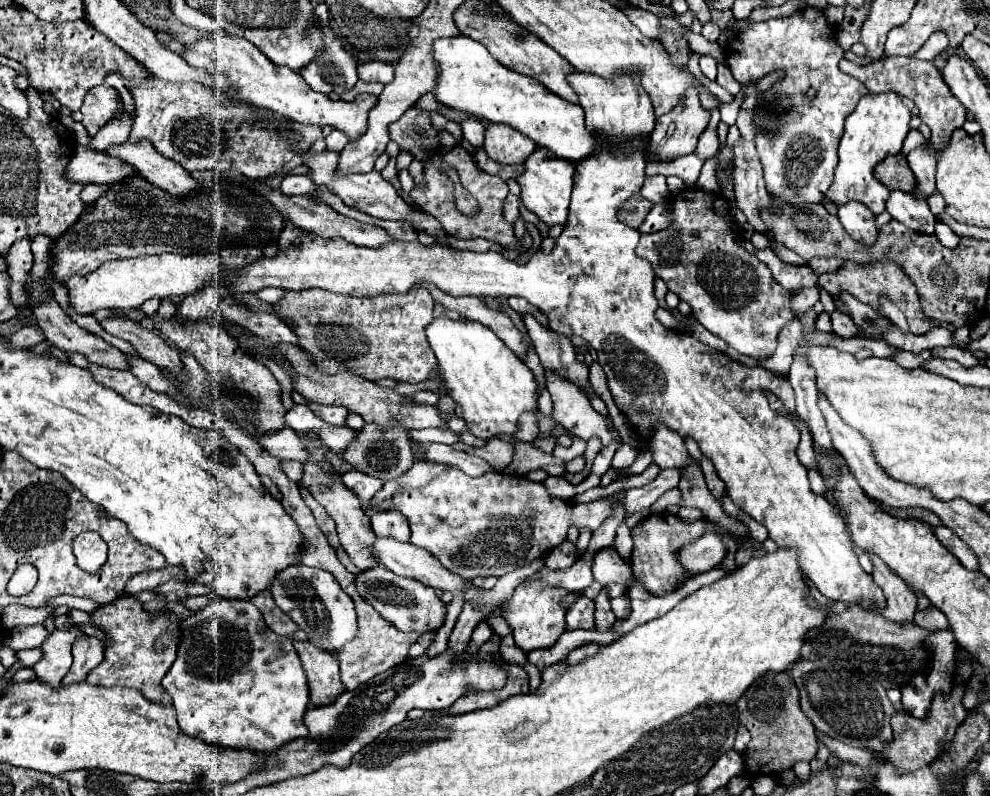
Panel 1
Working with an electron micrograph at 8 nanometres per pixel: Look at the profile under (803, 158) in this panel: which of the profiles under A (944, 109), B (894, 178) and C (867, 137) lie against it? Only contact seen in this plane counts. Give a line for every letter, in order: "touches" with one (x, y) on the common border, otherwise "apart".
A: touches (853, 76)
B: apart
C: touches (839, 142)

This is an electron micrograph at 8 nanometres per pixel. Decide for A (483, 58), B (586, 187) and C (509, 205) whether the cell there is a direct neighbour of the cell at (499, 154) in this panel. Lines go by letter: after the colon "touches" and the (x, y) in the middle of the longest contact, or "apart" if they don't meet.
A: touches (517, 130)
B: apart
C: apart

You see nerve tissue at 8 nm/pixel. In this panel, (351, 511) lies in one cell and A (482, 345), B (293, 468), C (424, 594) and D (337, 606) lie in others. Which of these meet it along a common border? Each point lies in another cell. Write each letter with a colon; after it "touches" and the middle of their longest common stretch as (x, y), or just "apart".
A: apart
B: touches (302, 474)
C: touches (369, 568)
D: apart

